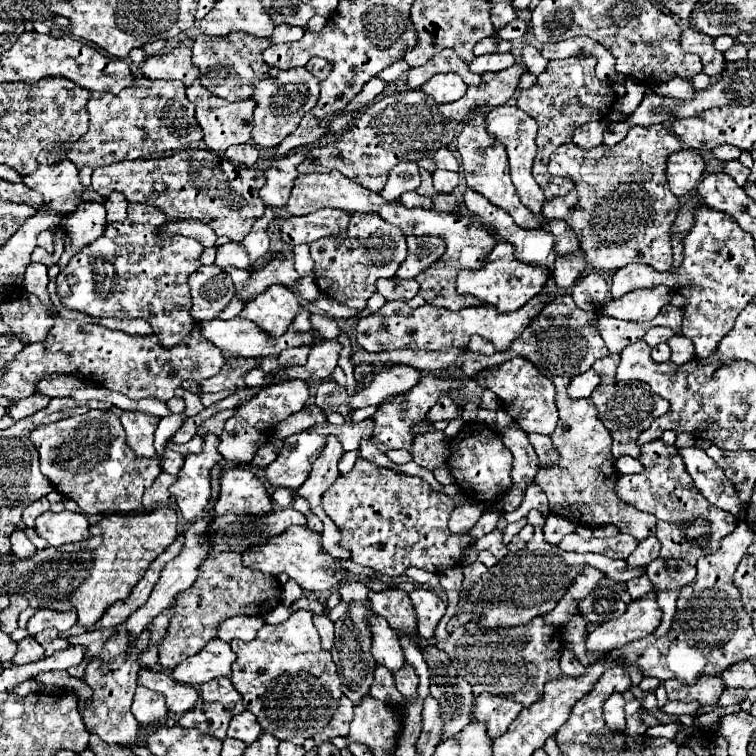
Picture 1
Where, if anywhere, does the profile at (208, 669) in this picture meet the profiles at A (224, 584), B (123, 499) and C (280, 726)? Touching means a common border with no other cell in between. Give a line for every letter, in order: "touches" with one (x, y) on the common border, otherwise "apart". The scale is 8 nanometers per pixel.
A: touches (193, 654)
B: apart
C: touches (235, 658)

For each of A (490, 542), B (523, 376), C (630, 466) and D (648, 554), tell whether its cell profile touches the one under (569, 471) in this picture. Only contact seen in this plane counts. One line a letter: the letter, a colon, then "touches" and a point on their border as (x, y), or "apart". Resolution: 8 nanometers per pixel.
A: apart
B: touches (557, 422)
C: touches (616, 467)
D: touches (646, 537)

